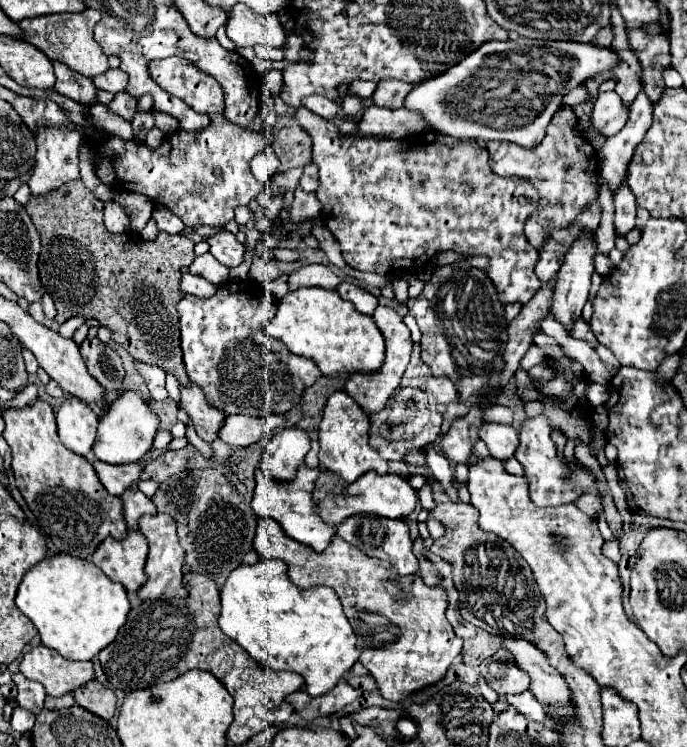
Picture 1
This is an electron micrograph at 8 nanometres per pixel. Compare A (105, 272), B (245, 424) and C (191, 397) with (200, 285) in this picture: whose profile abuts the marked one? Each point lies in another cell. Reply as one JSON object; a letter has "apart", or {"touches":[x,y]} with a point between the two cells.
{"A":{"touches":[179,287]},"B":"apart","C":"apart"}

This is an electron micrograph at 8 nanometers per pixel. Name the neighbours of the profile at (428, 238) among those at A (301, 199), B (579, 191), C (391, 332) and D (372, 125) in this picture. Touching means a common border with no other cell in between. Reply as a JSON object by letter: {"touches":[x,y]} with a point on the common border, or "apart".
{"A":{"touches":[320,204]},"B":{"touches":[533,186]},"C":"apart","D":{"touches":[387,137]}}

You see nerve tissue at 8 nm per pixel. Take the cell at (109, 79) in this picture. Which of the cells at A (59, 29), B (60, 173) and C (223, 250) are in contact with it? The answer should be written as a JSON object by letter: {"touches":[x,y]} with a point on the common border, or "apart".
{"A":{"touches":[101,73]},"B":"apart","C":"apart"}

